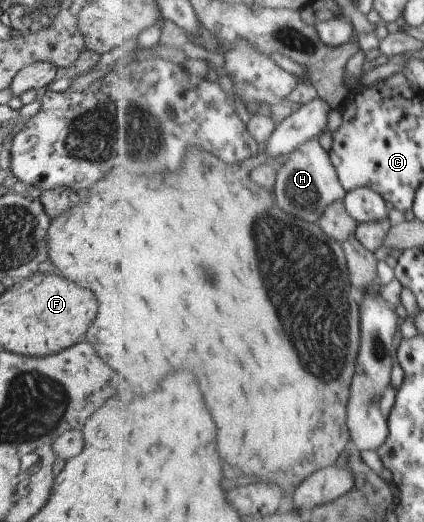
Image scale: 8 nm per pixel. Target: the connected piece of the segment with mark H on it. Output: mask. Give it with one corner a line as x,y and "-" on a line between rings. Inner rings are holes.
318,137
306,141
290,153
286,162
278,169
276,187
273,192
281,209
314,224
320,221
329,205
334,201
343,200
348,195
344,185
340,182
330,150
323,149

